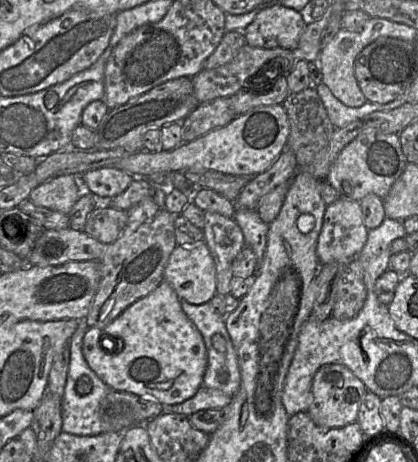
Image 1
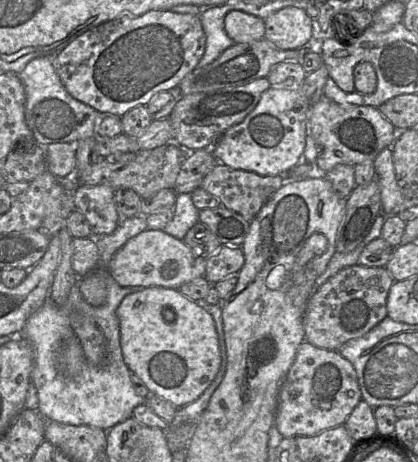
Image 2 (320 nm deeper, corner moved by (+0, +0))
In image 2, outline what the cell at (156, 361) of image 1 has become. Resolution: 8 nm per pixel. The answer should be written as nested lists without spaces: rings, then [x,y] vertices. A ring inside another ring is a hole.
[[[153,286],[142,288],[127,295],[117,309],[117,317],[120,324],[120,346],[125,364],[131,373],[137,375],[147,386],[149,391],[171,402],[175,407],[183,407],[200,397],[206,388],[212,383],[221,366],[221,353],[218,333],[213,317],[196,301],[189,299],[179,289]]]

